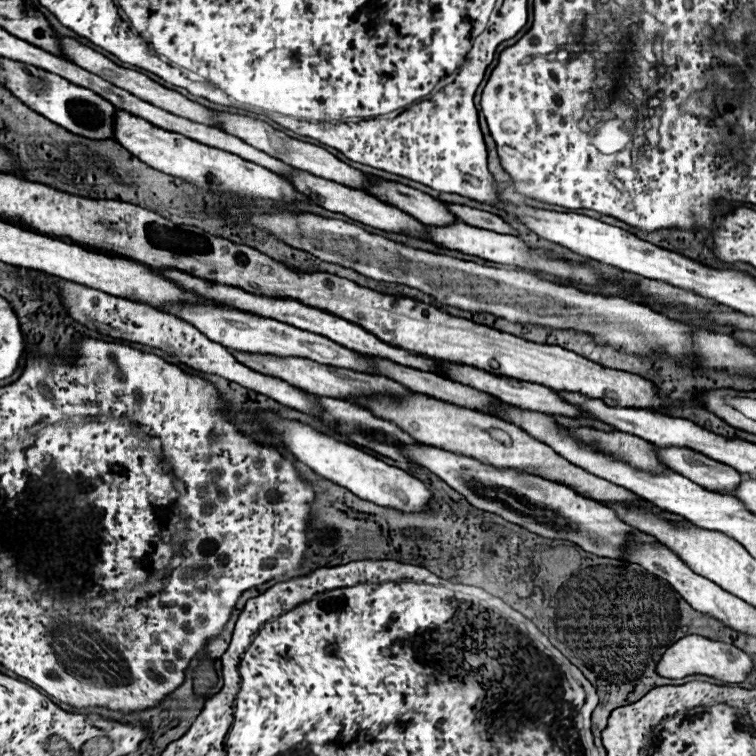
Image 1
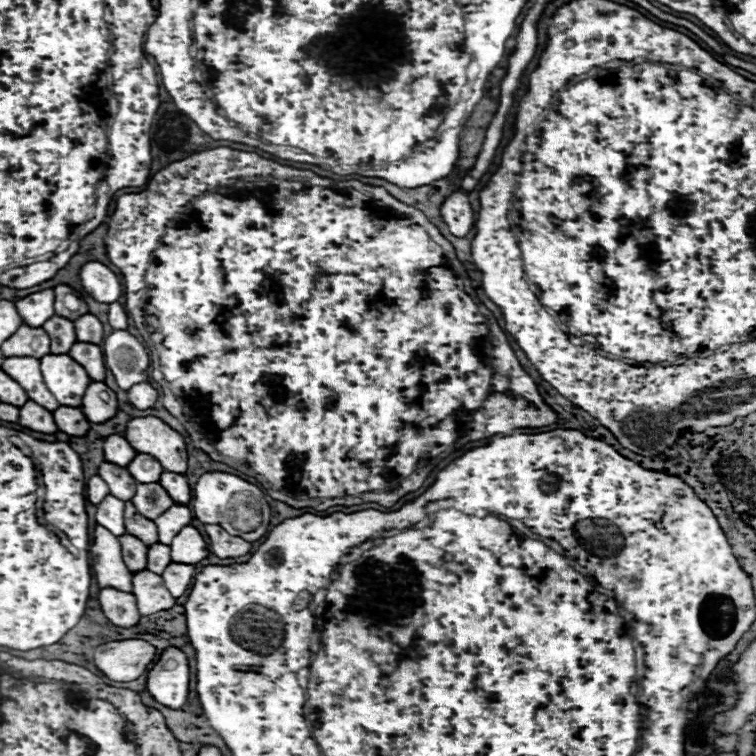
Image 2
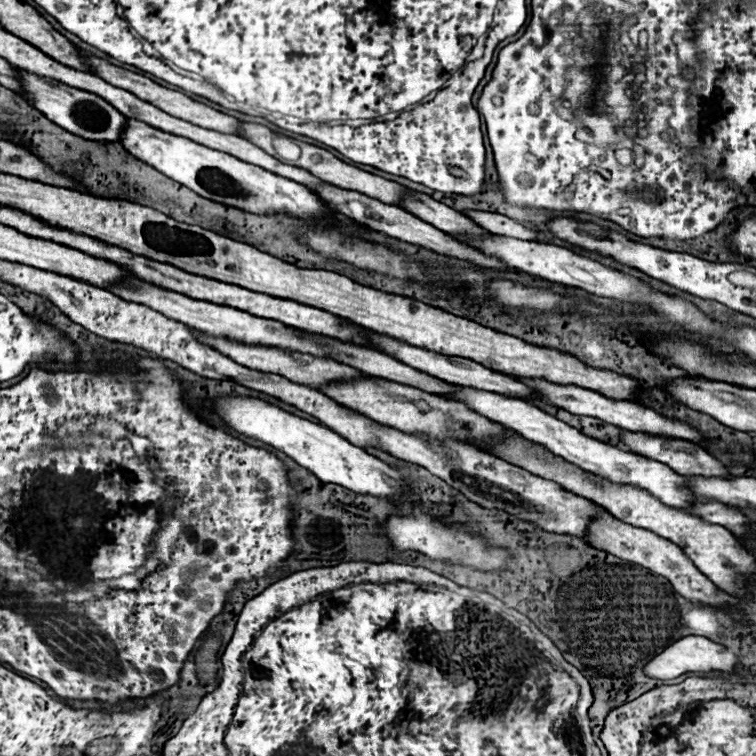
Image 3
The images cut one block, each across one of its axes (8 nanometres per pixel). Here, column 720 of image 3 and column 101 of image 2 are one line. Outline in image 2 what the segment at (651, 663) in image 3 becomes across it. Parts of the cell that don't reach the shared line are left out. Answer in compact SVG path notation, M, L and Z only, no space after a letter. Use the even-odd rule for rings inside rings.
M144 640L108 642L96 648L96 668L114 682L132 682L140 678L154 660L156 648Z

